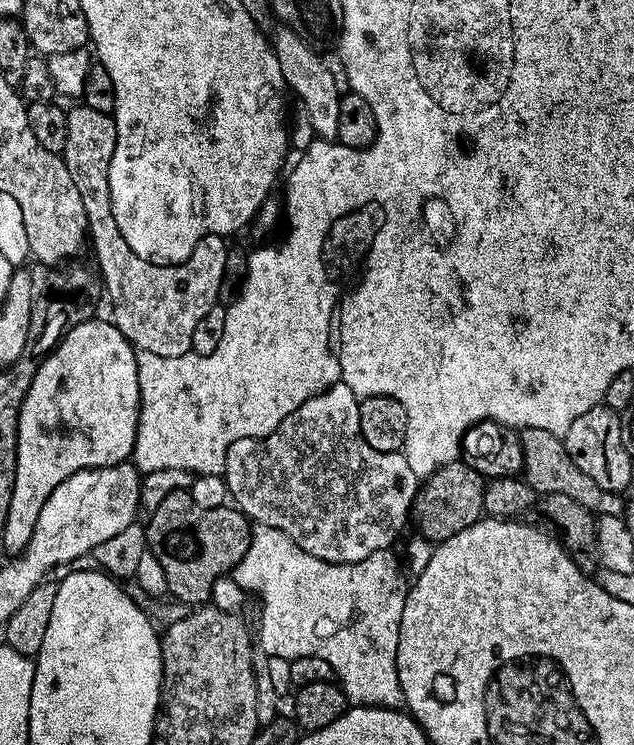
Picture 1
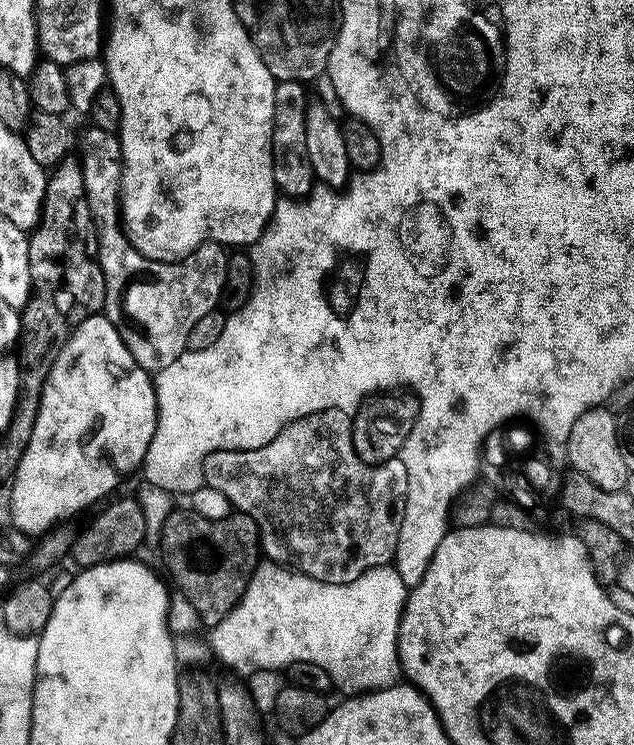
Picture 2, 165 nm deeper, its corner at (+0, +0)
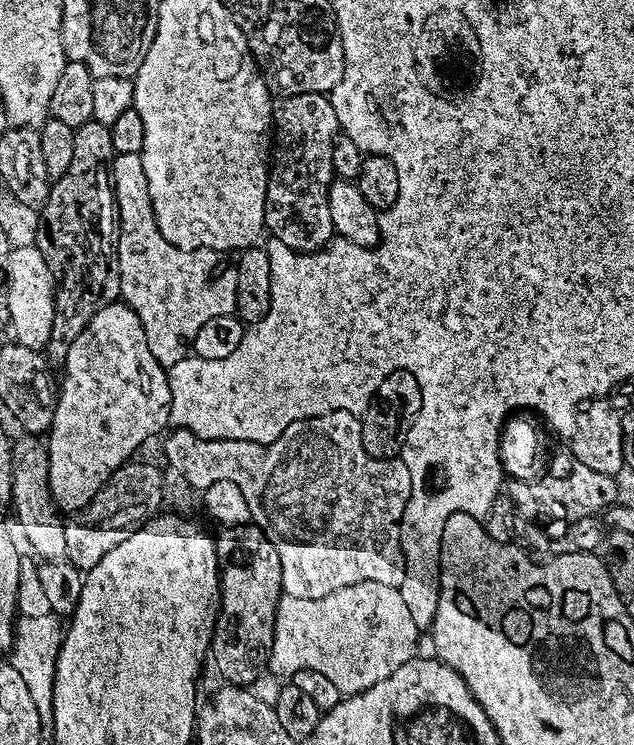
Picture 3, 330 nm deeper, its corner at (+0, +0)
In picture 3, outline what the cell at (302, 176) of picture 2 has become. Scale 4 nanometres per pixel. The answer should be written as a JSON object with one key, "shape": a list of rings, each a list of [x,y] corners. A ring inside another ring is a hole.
{"shape":[[[323,92],[280,96],[272,106],[270,132],[274,137],[274,143],[270,148],[268,189],[266,190],[266,206],[264,207],[264,226],[267,235],[271,239],[297,250],[323,248],[334,236],[330,222],[328,186],[334,178],[334,173],[332,173],[332,143],[335,142],[336,136],[338,137],[340,132],[340,123],[334,114],[331,99]]]}

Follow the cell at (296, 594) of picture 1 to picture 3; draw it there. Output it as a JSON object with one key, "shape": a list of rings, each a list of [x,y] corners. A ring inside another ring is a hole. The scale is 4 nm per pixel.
{"shape":[[[358,582],[354,586],[334,590],[313,600],[281,595],[274,611],[274,623],[270,628],[266,668],[269,673],[275,674],[291,674],[302,670],[317,672],[345,697],[356,696],[370,690],[370,686],[382,682],[382,678],[390,678],[390,674],[394,674],[398,666],[413,659],[416,636],[418,629],[414,626],[406,606],[402,606],[399,591],[378,582]]]}

